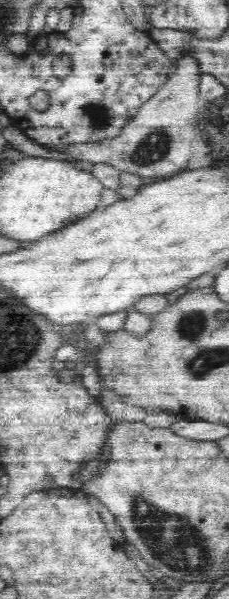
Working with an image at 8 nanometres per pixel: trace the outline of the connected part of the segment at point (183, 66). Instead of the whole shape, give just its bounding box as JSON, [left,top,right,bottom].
[40,57,198,180]

